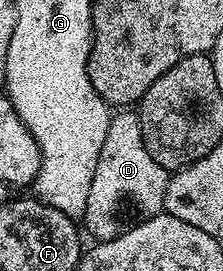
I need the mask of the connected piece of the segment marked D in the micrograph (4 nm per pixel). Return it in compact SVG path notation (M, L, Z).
M116 112L109 123L109 131L105 131L105 143L101 143L101 159L97 159L93 187L89 187L89 203L82 215L82 220L87 221L88 231L95 236L94 240L112 241L119 236L121 224L115 218L115 204L122 197L132 197L144 209L144 214L164 212L168 180L168 169L161 167L145 147L138 112Z

